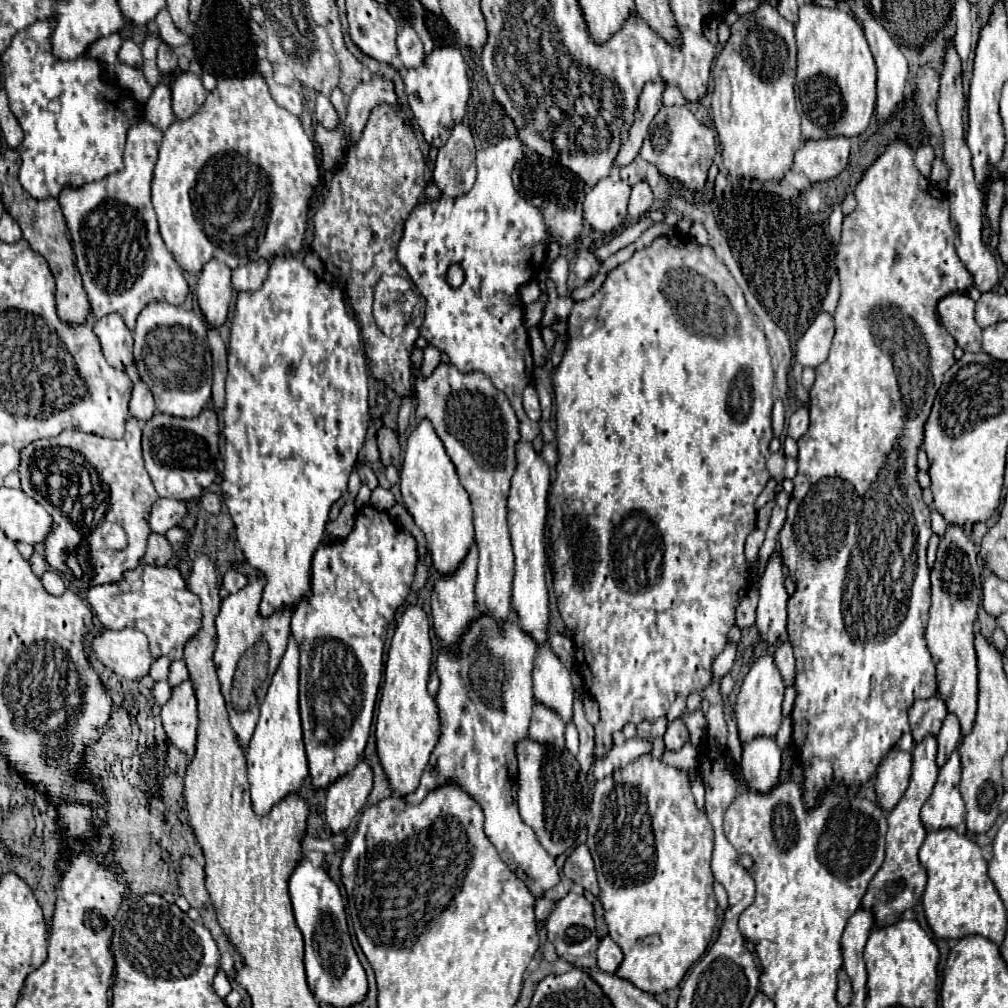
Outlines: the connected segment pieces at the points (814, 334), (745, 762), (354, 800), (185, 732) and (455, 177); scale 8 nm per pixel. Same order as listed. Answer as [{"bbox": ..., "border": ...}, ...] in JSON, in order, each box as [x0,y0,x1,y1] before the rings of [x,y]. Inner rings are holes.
[{"bbox":[795,314,833,368],"border":[[[819,314],[815,322],[809,326],[809,330],[801,336],[801,340],[795,346],[795,360],[807,368],[817,368],[827,360],[829,346],[833,340],[833,318],[829,314]]]},{"bbox":[739,736,781,792],"border":[[[757,736],[743,744],[743,754],[739,760],[743,780],[751,790],[769,792],[781,772],[781,748],[775,738]]]},{"bbox":[325,758,373,832],"border":[[[361,758],[353,770],[339,776],[327,788],[327,804],[325,816],[329,828],[337,832],[345,832],[357,812],[365,806],[365,800],[373,788],[373,770],[365,758]]]},{"bbox":[161,680,199,758],"border":[[[189,680],[173,690],[171,700],[161,708],[161,718],[169,740],[191,758],[195,754],[199,718],[195,688]]]},{"bbox":[433,124,475,196],"border":[[[453,124],[451,136],[439,148],[433,180],[445,196],[461,196],[475,184],[475,144],[465,124]]]}]

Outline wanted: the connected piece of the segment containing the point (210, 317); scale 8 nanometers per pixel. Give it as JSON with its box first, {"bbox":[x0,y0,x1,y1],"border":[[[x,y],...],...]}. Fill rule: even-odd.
{"bbox":[195,258,231,328],"border":[[[215,258],[209,260],[199,272],[199,282],[195,288],[197,302],[209,326],[219,328],[227,320],[231,294],[231,268]]]}

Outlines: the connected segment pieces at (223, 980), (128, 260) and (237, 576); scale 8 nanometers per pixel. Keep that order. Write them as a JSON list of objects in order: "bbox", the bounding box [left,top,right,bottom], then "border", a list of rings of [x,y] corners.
[{"bbox":[213,970,231,998],"border":[[[219,970],[219,972],[217,972],[217,976],[215,976],[215,982],[213,982],[213,988],[215,988],[215,992],[217,992],[221,998],[225,998],[225,996],[231,992],[229,978],[227,978],[227,974],[225,974],[223,970]]]},{"bbox":[59,120,189,330],"border":[[[141,120],[127,134],[123,172],[109,174],[99,182],[83,184],[77,190],[65,188],[59,196],[93,316],[101,318],[117,312],[131,330],[145,304],[165,300],[179,306],[189,292],[181,266],[173,260],[173,254],[161,240],[155,210],[151,206],[151,178],[161,140],[163,130]]]},{"bbox":[223,568,247,594],"border":[[[231,568],[231,570],[223,576],[223,586],[225,586],[225,590],[227,590],[229,594],[241,590],[245,584],[247,584],[247,576],[241,574],[241,572],[237,572],[235,568]]]}]

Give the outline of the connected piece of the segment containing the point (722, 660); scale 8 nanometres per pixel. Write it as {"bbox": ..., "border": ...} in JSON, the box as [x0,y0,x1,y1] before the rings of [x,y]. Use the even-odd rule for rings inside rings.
{"bbox":[713,642,737,682],"border":[[[729,642],[729,644],[725,646],[725,650],[723,650],[723,652],[715,658],[715,662],[713,662],[713,682],[719,682],[725,674],[729,674],[735,658],[737,658],[737,644]]]}

